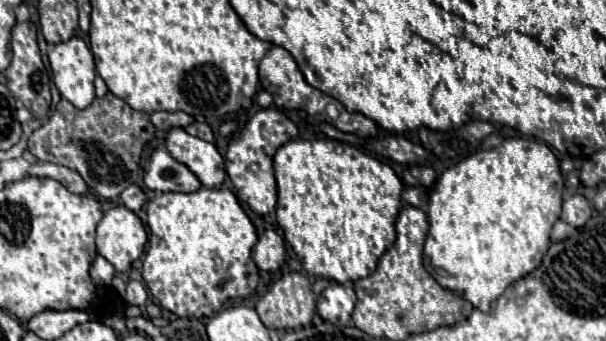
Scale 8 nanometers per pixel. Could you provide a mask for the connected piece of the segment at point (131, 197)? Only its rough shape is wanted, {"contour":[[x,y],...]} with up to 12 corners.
{"contour":[[139,186],[121,192],[123,204],[139,212],[145,204],[145,194]]}

